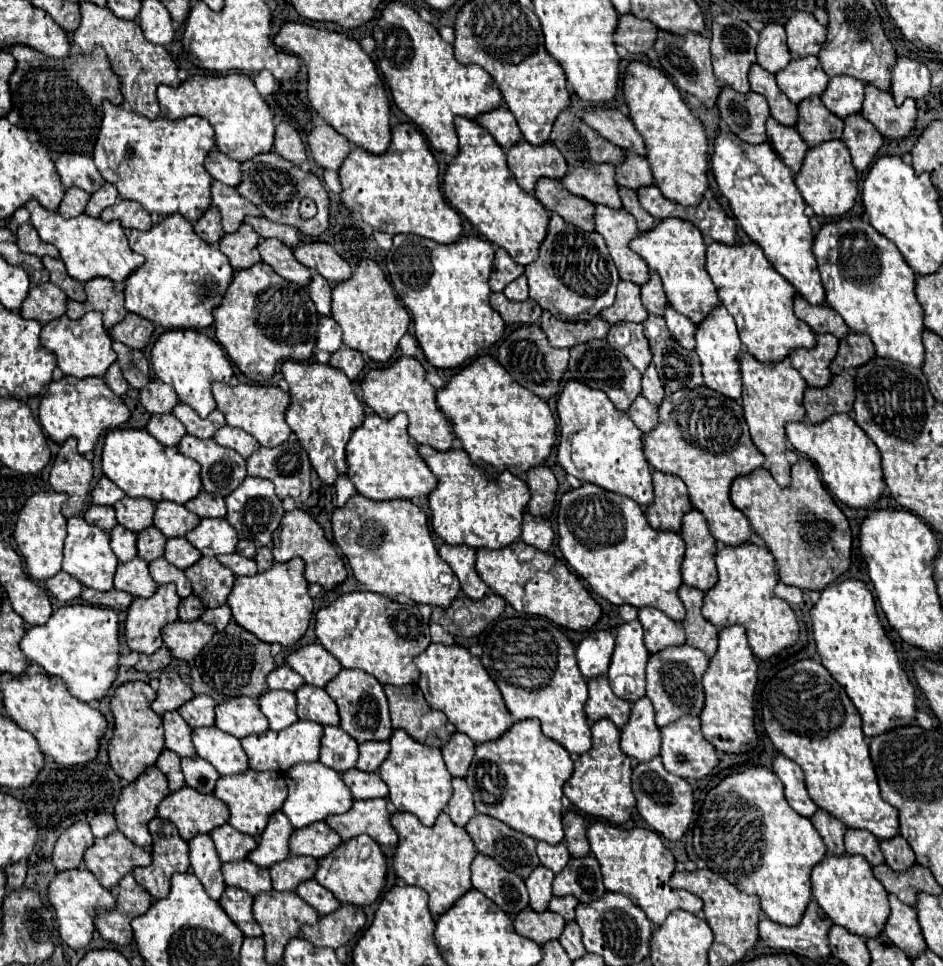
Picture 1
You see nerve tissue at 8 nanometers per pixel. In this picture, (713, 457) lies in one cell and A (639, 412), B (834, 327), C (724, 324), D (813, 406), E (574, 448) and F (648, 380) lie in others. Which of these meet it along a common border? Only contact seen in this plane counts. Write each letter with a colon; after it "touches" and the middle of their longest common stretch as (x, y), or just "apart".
A: touches (655, 421)
B: apart
C: touches (720, 392)
D: apart
E: touches (644, 454)
F: touches (662, 399)

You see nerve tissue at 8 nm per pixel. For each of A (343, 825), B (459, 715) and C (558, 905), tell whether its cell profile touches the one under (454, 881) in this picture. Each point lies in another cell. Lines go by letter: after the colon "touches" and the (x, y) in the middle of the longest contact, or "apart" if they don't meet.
A: touches (394, 830)
B: apart
C: apart

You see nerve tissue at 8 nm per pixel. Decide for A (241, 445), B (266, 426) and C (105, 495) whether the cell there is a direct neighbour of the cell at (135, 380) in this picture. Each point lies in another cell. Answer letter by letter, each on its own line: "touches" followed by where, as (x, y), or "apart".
A: apart
B: apart
C: apart

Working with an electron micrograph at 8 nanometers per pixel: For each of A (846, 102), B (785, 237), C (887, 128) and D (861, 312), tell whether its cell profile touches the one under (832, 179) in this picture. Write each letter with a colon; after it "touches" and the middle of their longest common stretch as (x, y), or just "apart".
A: apart
B: touches (798, 189)
C: apart
D: touches (836, 218)

